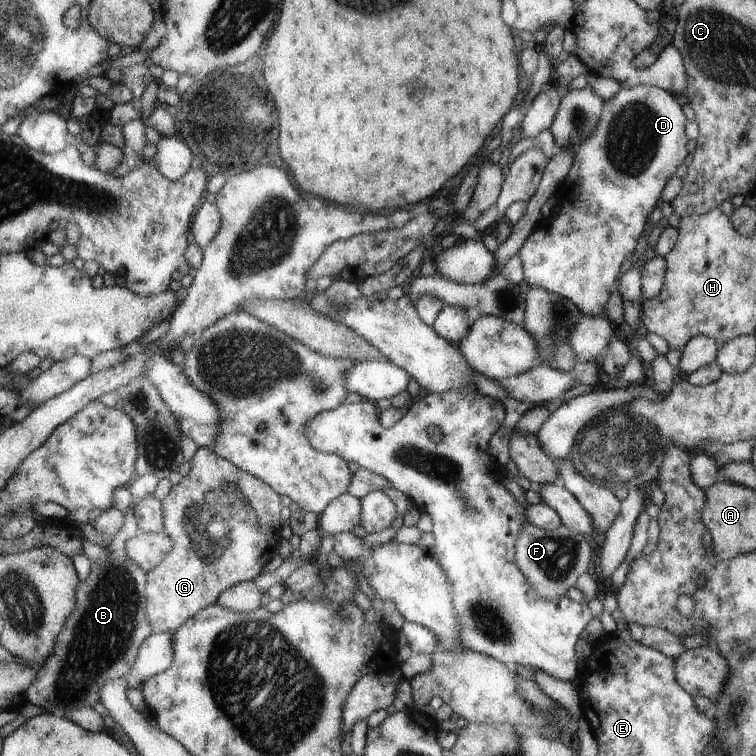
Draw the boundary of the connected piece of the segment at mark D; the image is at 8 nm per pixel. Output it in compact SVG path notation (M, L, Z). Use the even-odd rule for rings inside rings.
M636 85L632 88L620 88L620 90L608 100L603 100L603 106L601 106L601 112L599 112L599 118L597 118L595 128L593 128L583 140L575 143L571 168L569 168L569 172L565 174L565 182L571 182L571 186L573 186L573 198L561 206L561 212L557 213L557 216L553 218L553 222L551 222L547 228L543 228L543 230L537 228L537 230L533 230L533 232L525 238L523 246L521 246L516 253L517 256L519 256L519 260L521 260L523 284L525 287L529 285L537 286L537 288L543 288L543 290L547 290L548 292L559 294L559 296L571 300L571 303L575 304L582 314L593 314L593 316L605 314L604 307L613 289L613 282L615 282L615 278L617 278L617 274L619 274L620 266L623 264L626 256L633 252L637 240L642 236L649 215L655 208L655 205L661 202L660 194L665 183L674 175L676 168L688 160L688 152L685 148L687 144L684 132L685 121L686 118L683 112L681 112L679 102L677 102L669 92L665 92L659 88L653 88L653 86Z

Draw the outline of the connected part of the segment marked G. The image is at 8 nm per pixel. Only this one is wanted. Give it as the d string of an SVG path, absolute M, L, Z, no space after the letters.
M209 447L200 448L195 456L190 461L190 470L188 474L181 479L181 481L172 486L170 493L162 500L163 510L163 533L167 534L174 542L173 548L169 554L165 554L163 562L157 568L153 568L147 574L146 597L147 597L147 620L151 622L154 628L154 633L167 632L175 633L183 624L187 624L187 620L191 620L193 616L198 616L199 612L203 611L209 606L217 603L219 596L226 592L229 588L235 587L237 584L242 584L246 581L254 580L254 578L261 572L261 568L271 560L273 554L276 554L277 542L280 542L279 536L275 532L279 532L279 496L274 492L273 488L265 484L263 480L252 476L250 473L239 469L235 464L229 460L221 458L219 454L215 454Z

